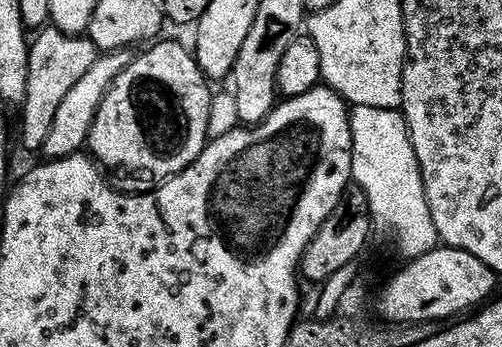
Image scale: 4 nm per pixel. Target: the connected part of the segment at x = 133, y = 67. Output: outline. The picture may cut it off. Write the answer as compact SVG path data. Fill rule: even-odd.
M163 39L145 46L137 59L136 56L129 58L126 69L117 73L98 105L98 113L94 113L88 134L86 147L92 158L119 190L129 193L151 191L182 168L189 167L208 139L207 114L213 96L213 92L208 91L209 80L200 71L195 54L189 48L187 51L180 43Z

